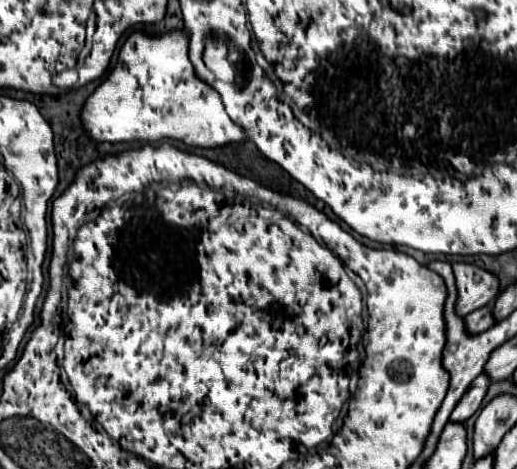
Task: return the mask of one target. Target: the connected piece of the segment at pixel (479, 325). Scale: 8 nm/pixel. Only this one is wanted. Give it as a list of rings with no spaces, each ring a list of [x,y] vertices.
[[[483,306],[481,310],[475,310],[475,312],[467,314],[467,316],[465,316],[465,324],[467,324],[467,330],[469,330],[471,334],[479,334],[479,332],[489,330],[489,328],[495,324],[493,308],[491,308],[491,306]]]

